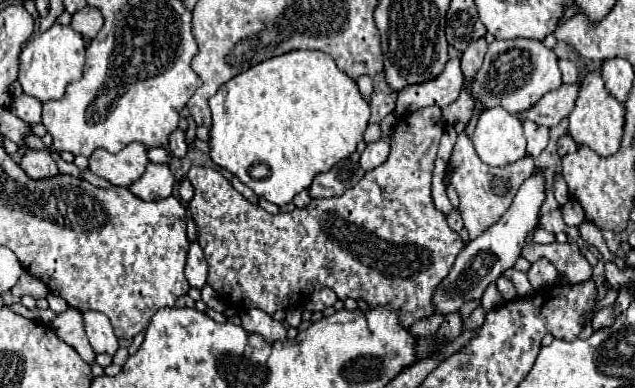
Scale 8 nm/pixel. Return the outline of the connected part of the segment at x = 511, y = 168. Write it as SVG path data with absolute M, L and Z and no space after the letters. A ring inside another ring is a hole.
M459 133L447 165L453 169L449 175L449 183L461 199L459 211L461 211L465 229L469 231L471 239L477 239L485 229L489 229L491 225L497 223L497 219L501 219L501 215L509 209L509 205L511 205L517 189L521 187L521 183L535 173L535 163L533 163L533 157L529 157L529 155L525 155L523 159L509 163L505 167L485 165L477 157L471 139L465 133Z

